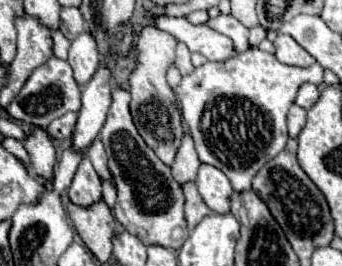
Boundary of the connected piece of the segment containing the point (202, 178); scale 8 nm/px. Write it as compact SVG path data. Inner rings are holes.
M202 164L198 170L196 186L210 210L214 210L216 214L230 212L230 198L234 190L230 186L230 180L224 176L224 172L220 172L210 164Z

